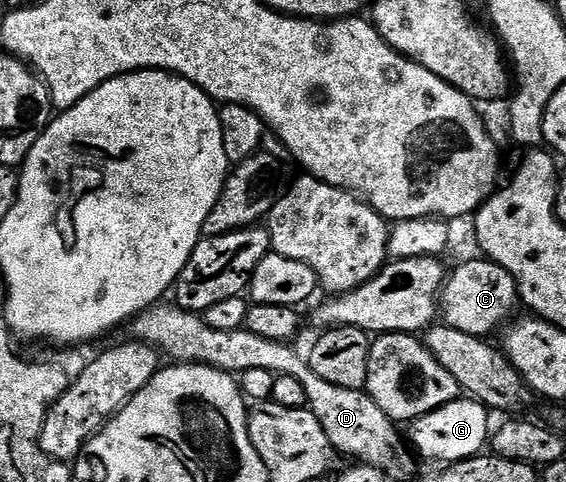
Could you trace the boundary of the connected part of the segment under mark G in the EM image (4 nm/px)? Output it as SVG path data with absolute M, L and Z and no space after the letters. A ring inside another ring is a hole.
M459 398L448 402L444 406L440 406L440 410L432 410L428 414L424 414L420 418L409 421L408 428L410 428L410 436L408 432L408 444L411 449L419 457L423 456L426 460L444 460L445 465L452 465L458 463L460 460L471 460L473 456L479 455L483 451L482 448L487 447L488 441L492 436L492 423L490 424L490 416L492 417L491 409L486 405L481 404L478 400L473 398Z

